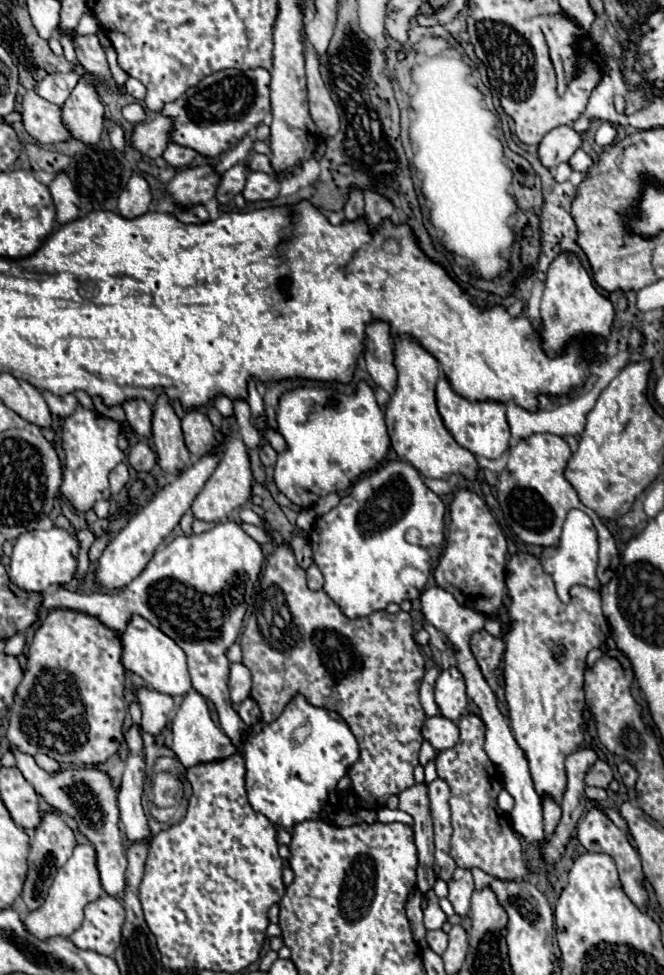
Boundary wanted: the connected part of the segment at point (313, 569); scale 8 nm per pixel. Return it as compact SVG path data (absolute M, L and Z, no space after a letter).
M310 565L310 567L306 569L306 577L308 577L308 587L310 587L310 591L320 591L320 589L322 589L324 579L322 579L322 573L320 573L320 569L318 569L316 565Z

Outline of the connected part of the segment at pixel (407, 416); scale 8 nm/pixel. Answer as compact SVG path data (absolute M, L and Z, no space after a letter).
M398 335L394 337L394 367L398 371L398 381L384 411L396 455L432 479L448 479L452 473L476 479L478 463L474 455L454 441L436 409L434 387L440 377L440 363L412 335Z

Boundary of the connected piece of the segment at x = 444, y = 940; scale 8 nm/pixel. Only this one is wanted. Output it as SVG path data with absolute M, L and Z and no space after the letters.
M438 929L438 931L428 931L428 933L426 933L426 941L428 941L428 945L430 945L430 949L432 949L434 953L442 955L448 947L448 934L444 933L442 929Z

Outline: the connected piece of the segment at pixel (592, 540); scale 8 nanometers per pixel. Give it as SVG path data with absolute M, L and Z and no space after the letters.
M572 509L564 521L564 529L562 529L562 537L560 537L560 545L548 547L544 549L544 553L540 555L540 561L544 565L544 569L554 577L556 583L556 591L560 595L560 599L564 603L570 601L568 597L568 589L572 585L586 585L592 589L600 589L600 581L596 579L596 563L598 563L598 539L596 539L596 529L590 521L590 517L578 509Z

